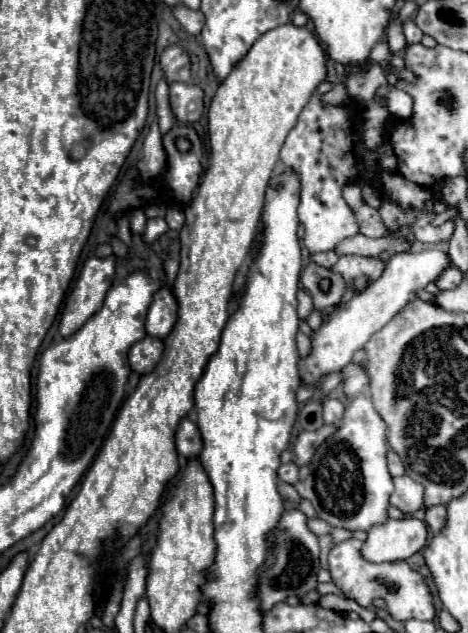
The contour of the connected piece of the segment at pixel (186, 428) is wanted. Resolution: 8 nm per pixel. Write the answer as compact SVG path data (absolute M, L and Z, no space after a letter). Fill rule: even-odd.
M183 419L179 423L177 433L175 433L175 445L177 445L177 453L185 459L197 457L201 453L203 439L201 439L201 433L193 421Z

